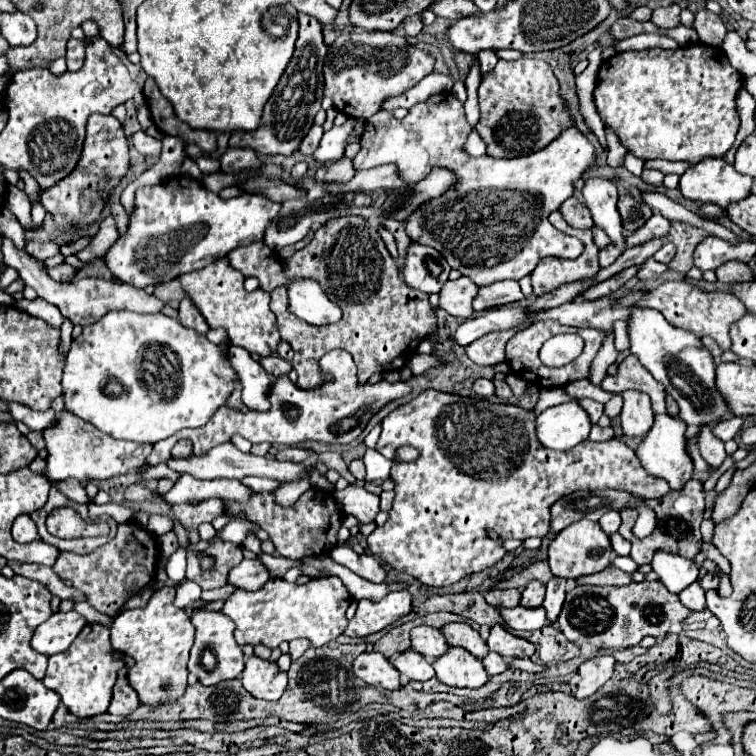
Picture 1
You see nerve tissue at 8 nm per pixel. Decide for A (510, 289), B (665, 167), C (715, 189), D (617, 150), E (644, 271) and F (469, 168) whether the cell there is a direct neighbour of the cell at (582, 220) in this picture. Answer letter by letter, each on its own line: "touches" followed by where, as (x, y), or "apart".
A: apart
B: apart
C: apart
D: apart
E: apart
F: touches (564, 201)

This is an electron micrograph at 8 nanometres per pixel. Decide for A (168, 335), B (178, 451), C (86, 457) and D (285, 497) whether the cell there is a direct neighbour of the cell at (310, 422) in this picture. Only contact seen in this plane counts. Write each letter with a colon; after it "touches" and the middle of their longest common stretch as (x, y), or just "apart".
A: touches (191, 427)
B: touches (182, 439)
C: touches (149, 453)
D: apart

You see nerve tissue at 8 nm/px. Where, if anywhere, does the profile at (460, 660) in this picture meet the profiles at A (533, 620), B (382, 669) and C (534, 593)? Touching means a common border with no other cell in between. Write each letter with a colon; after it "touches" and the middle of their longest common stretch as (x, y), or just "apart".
A: apart
B: apart
C: apart

